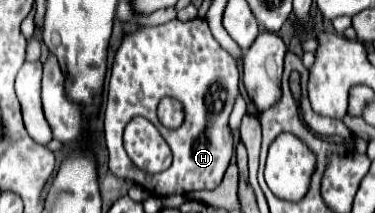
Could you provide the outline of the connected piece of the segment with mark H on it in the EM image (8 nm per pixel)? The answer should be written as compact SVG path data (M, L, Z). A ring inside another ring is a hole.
M195 18L191 22L179 22L171 20L161 26L153 28L143 28L137 30L129 36L125 36L121 48L117 50L111 78L109 78L109 90L107 90L107 108L105 108L105 140L109 148L109 168L115 176L119 178L131 178L135 184L143 186L149 194L153 196L173 196L173 194L189 194L195 190L213 190L219 186L229 160L233 158L235 152L235 140L229 128L229 114L235 102L235 96L239 92L239 68L237 62L219 46L219 42L213 38L209 26L205 24L203 18ZM163 96L173 96L179 102L183 102L185 108L185 122L177 130L169 130L161 126L157 120L157 104ZM133 116L143 116L151 120L161 136L167 140L171 152L173 152L173 164L159 172L159 174L147 174L141 172L129 156L125 156L123 150L123 128Z

